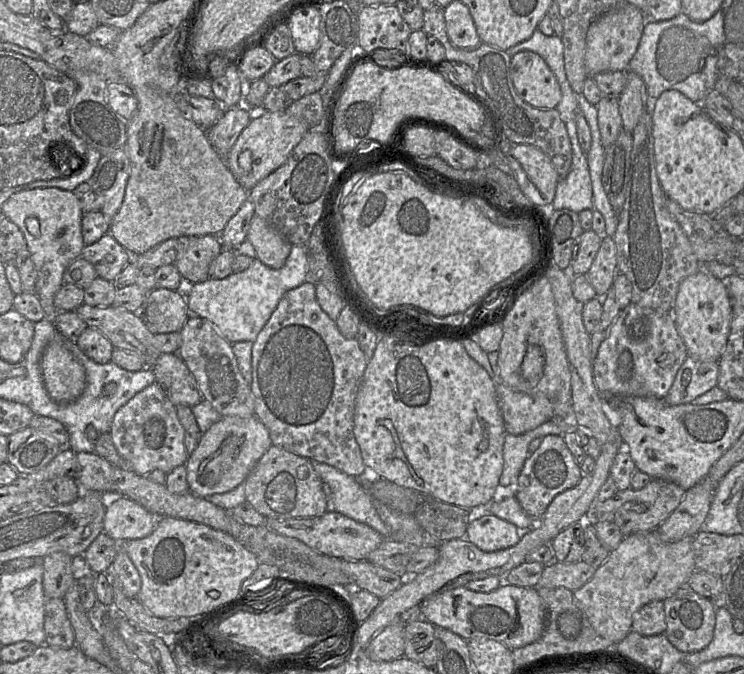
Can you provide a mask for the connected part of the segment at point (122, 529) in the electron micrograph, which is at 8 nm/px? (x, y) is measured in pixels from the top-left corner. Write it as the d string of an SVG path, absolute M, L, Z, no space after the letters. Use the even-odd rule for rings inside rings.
M122 496L107 499L103 531L118 543L149 536L157 519L137 502Z

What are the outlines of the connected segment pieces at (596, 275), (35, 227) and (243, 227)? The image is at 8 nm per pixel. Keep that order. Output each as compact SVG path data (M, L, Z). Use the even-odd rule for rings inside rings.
M605 236L602 239L598 253L585 274L596 294L606 295L618 274L616 245L613 236Z
M34 188L12 194L2 205L5 218L22 231L27 248L36 269L34 293L45 313L45 319L53 323L58 310L54 297L63 285L63 274L68 266L81 256L85 246L82 236L80 198L72 191L59 188Z
M247 199L229 220L224 230L219 235L214 235L219 237L224 249L234 250L247 239L254 215L254 204L250 199Z

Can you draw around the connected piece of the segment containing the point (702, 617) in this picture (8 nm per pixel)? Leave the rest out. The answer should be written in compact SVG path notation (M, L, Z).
M684 586L663 602L666 619L664 634L674 647L682 652L692 653L710 644L716 624L716 607L709 599Z

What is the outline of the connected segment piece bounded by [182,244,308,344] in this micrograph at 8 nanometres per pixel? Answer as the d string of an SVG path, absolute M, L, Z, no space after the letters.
M306 244L293 245L284 266L279 269L270 268L256 258L244 271L232 273L221 280L208 278L188 287L184 286L182 292L190 313L210 321L228 342L255 342L282 297L307 280Z

